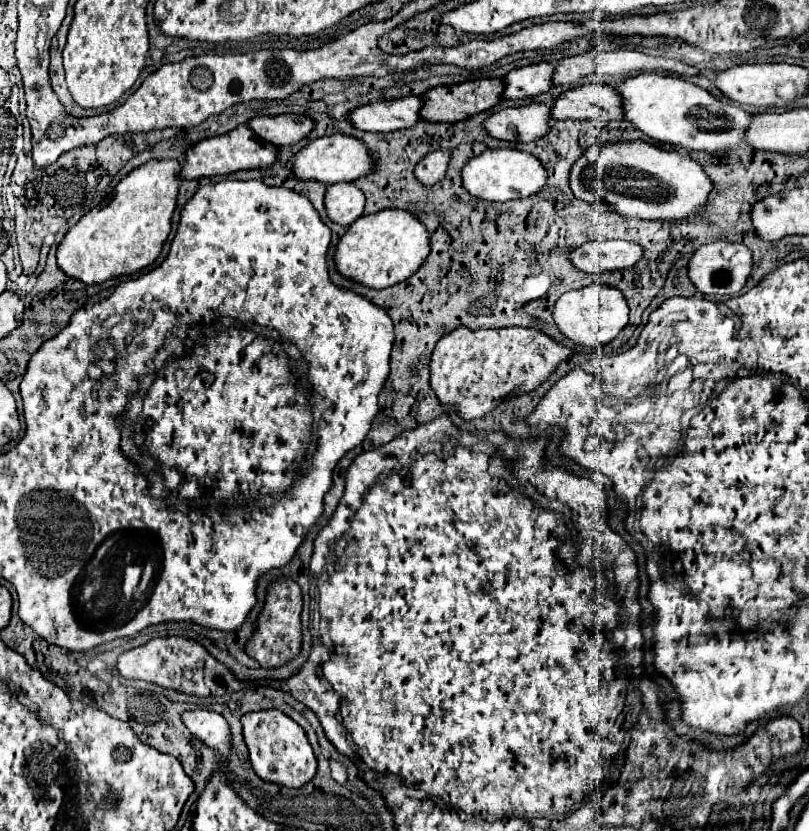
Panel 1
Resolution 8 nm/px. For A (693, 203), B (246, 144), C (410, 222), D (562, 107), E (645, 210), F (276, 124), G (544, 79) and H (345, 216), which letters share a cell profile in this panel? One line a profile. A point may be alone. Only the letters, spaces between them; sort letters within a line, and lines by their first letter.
A E
B
C
D
F
G
H

